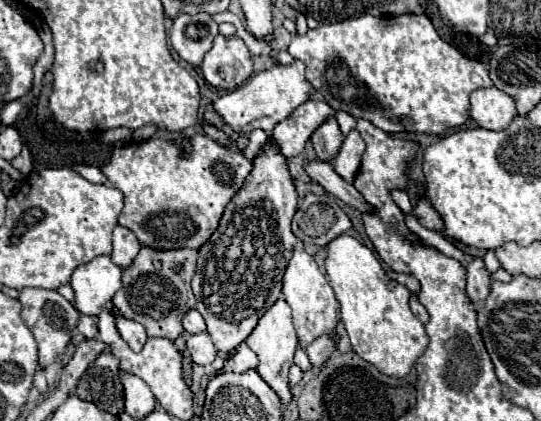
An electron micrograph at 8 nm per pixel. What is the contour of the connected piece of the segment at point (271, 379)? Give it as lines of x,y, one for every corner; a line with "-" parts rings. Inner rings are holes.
279,297
273,307
269,307
265,311
265,315
261,317
261,323
257,323
257,327
253,329
253,333
249,335
249,339
245,341
259,357
259,367
257,373
265,379
265,383
269,383
269,387
279,395
279,399
283,401
283,405
287,405
291,401
291,391
289,391
289,381
287,381
287,371
293,363
293,353
297,349
297,335
291,323
291,307
287,305
287,301
283,297

